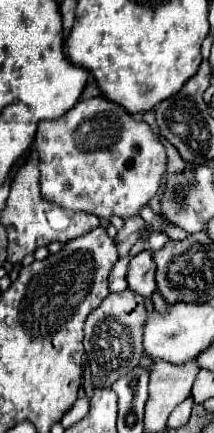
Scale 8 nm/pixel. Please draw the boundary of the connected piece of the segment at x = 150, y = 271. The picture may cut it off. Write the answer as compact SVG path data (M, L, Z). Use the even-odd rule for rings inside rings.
M143 250L135 258L131 258L127 270L127 282L133 292L151 298L151 292L157 286L155 286L155 262L149 250Z

